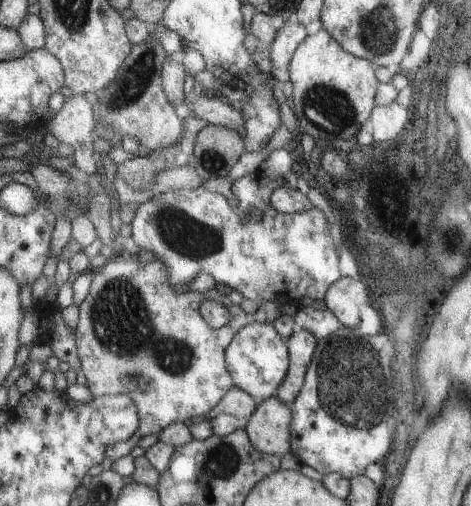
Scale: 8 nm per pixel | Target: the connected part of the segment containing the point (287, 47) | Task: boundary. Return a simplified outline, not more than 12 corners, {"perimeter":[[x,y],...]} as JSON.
{"perimeter":[[284,24],[270,43],[271,75],[288,80],[288,63],[306,36],[303,25]]}

